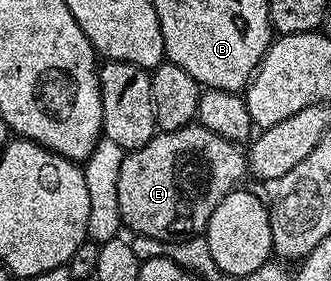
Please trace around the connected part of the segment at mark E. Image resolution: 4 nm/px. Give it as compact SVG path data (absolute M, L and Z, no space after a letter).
M197 123L167 133L155 132L144 147L129 150L121 164L117 201L120 203L123 226L127 230L130 228L131 234L151 237L163 243L205 234L208 219L212 219L212 211L220 199L239 188L245 177L248 177L248 153L239 142L224 139Z

